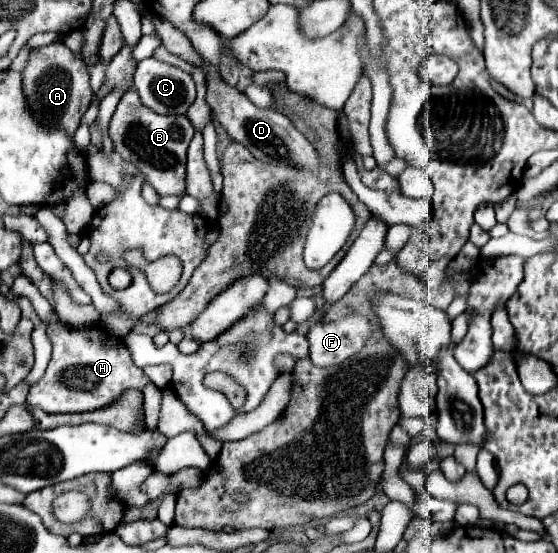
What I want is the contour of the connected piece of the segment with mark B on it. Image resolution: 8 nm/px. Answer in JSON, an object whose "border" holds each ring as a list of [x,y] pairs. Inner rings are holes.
{"border":[[[130,88],[108,126],[110,140],[114,142],[114,150],[126,160],[138,166],[138,172],[144,174],[146,182],[158,194],[184,194],[184,176],[186,176],[186,150],[194,136],[194,126],[186,116],[162,116],[154,110],[146,108],[140,102],[140,96],[134,88]]]}

